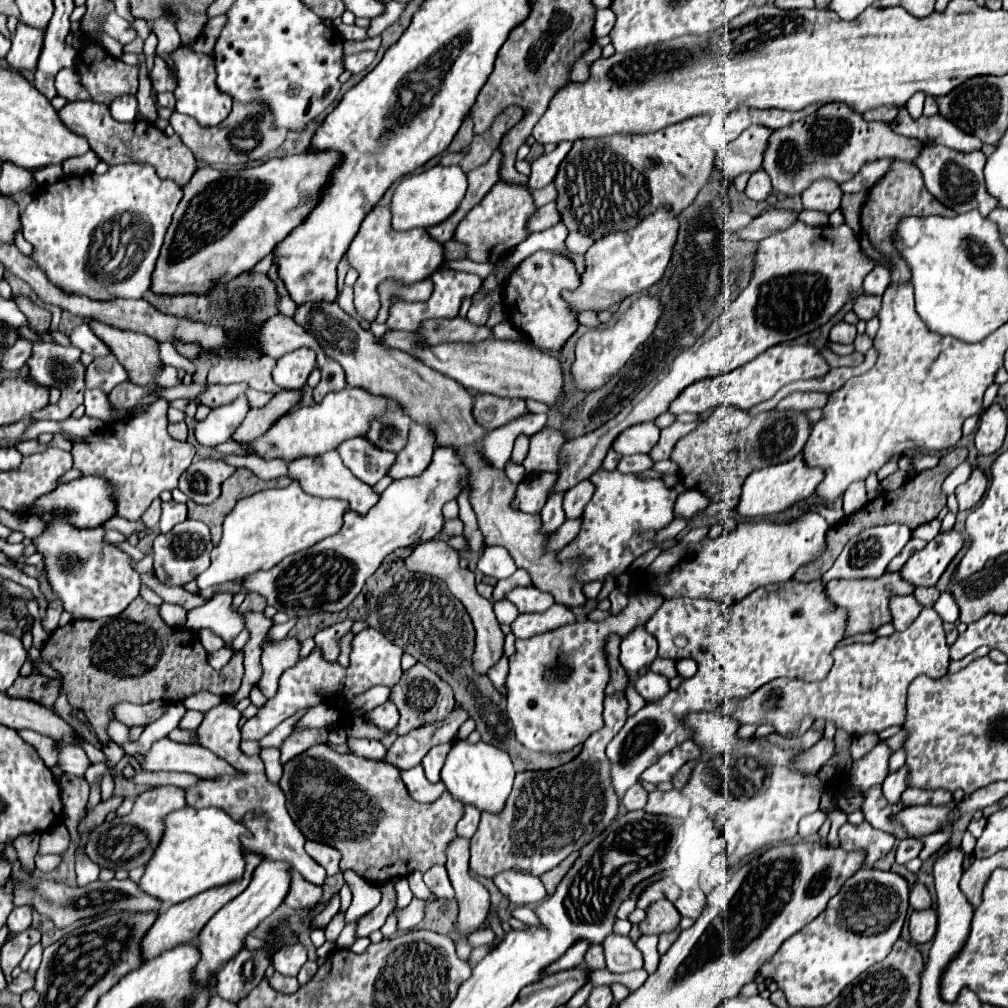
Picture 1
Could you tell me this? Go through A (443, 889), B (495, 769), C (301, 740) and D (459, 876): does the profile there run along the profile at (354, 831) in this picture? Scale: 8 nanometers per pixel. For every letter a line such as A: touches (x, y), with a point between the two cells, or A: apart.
A: touches (434, 865)
B: touches (455, 797)
C: touches (303, 751)
D: touches (445, 849)

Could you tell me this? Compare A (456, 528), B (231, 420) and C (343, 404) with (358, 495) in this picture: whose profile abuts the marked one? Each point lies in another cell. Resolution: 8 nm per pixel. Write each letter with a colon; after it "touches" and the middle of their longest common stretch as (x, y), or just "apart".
A: apart
B: apart
C: touches (311, 456)

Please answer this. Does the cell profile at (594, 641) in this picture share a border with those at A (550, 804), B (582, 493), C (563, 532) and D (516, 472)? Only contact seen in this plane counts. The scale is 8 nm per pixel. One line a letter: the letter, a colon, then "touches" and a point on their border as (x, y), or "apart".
A: touches (602, 719)
B: apart
C: apart
D: apart

